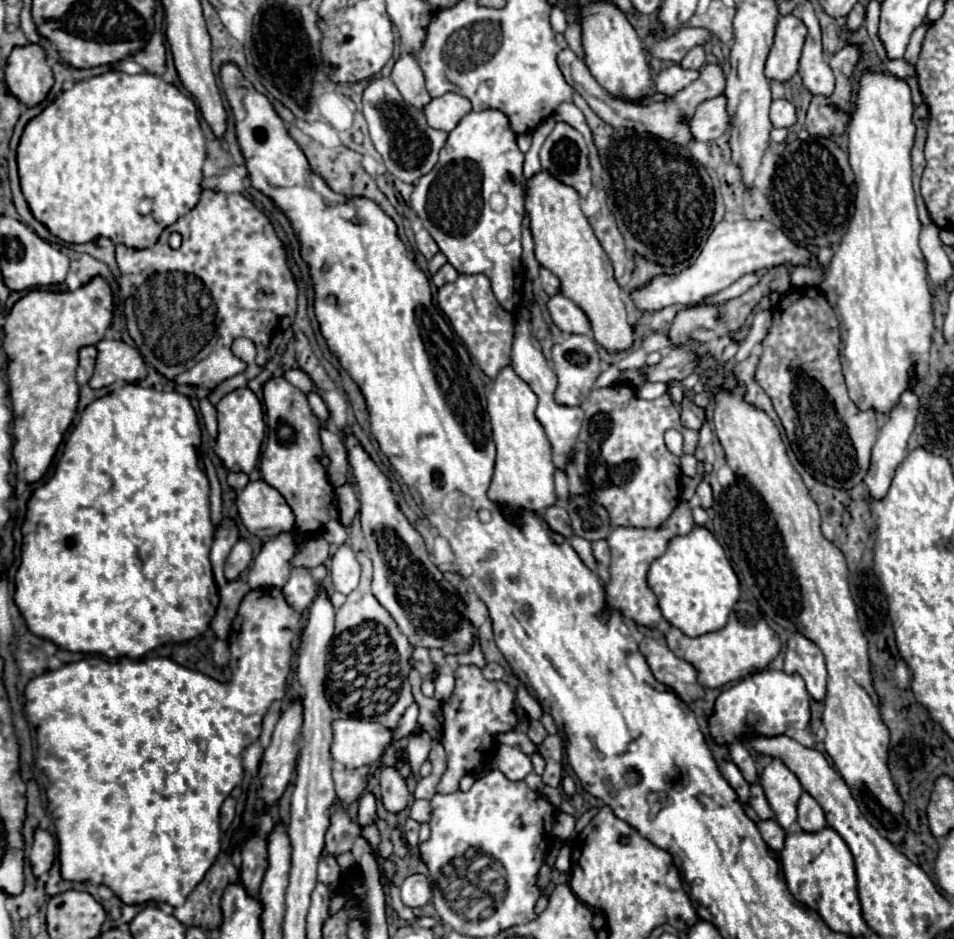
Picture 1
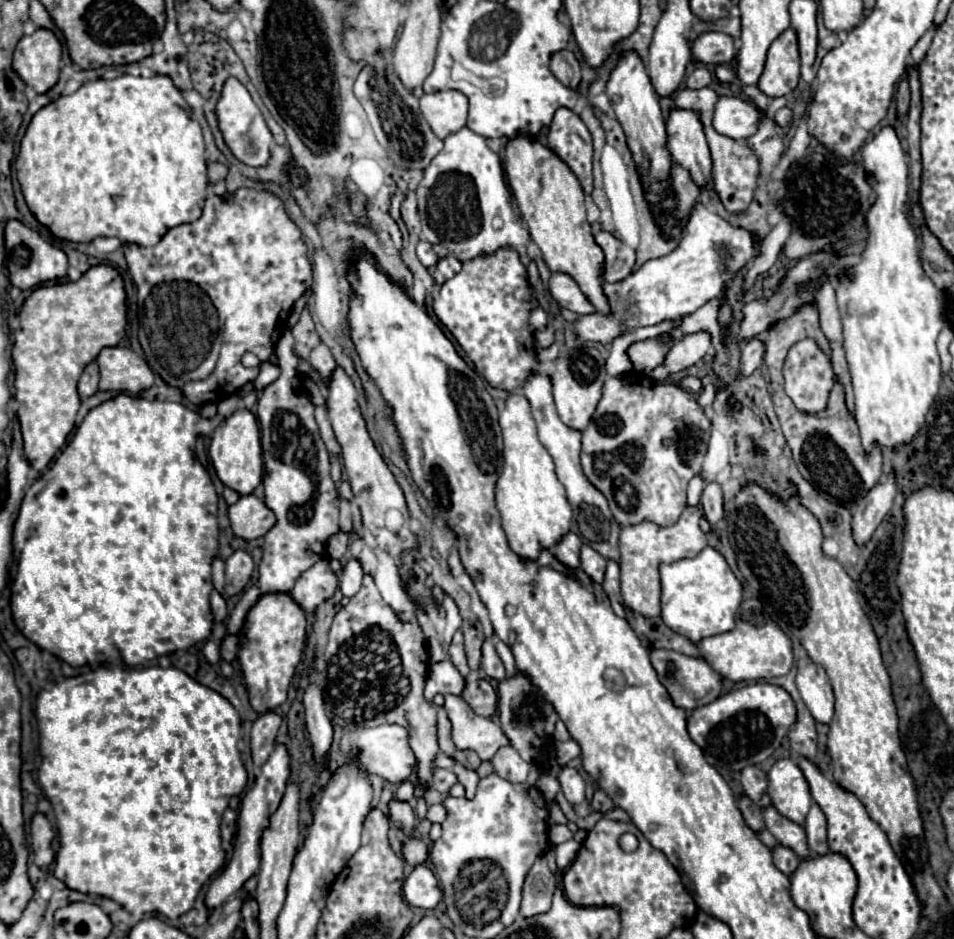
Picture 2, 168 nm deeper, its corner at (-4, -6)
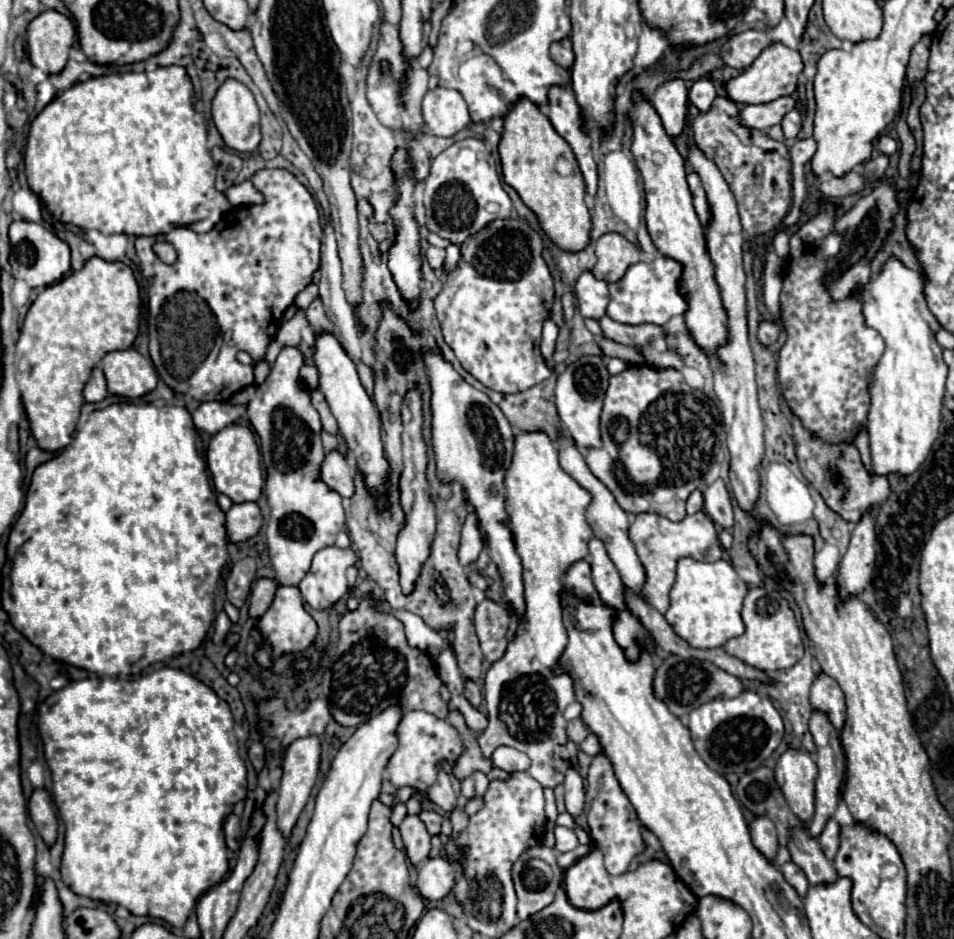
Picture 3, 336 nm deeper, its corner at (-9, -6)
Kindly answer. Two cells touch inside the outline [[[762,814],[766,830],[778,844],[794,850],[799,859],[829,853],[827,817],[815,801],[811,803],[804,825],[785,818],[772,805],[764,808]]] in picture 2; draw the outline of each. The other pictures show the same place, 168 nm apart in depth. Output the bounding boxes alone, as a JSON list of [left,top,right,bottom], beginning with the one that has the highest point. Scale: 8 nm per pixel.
[[804,801,829,856],[762,805,812,859]]

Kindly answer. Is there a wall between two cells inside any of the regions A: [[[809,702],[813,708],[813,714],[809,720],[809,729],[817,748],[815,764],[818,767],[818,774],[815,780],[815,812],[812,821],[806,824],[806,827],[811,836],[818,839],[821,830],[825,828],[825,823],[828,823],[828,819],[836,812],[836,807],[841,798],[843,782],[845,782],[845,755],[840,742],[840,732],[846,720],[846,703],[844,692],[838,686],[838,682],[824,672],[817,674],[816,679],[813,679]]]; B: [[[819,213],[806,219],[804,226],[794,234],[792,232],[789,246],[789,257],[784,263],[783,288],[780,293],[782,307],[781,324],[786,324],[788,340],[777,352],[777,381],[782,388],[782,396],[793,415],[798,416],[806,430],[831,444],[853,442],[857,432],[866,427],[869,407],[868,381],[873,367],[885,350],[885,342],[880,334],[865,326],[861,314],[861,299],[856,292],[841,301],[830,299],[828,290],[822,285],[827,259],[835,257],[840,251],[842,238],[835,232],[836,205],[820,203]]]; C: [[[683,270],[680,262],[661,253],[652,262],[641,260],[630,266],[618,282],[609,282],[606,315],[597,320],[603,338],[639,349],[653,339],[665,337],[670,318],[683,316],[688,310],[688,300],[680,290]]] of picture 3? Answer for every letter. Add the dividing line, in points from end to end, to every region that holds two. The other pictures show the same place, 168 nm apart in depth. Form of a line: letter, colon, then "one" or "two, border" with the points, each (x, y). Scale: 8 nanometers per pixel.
A: two, border (813, 710), (820, 711), (839, 732)
B: one
C: two, border (606, 315), (631, 325), (651, 323), (664, 327)

